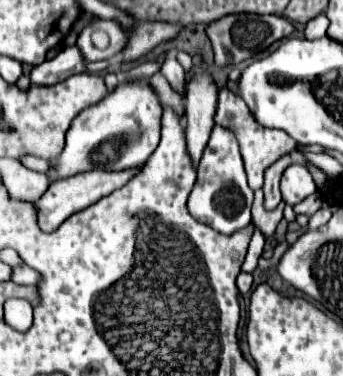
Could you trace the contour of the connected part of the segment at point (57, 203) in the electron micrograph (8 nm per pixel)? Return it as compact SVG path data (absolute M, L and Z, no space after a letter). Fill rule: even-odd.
M142 167L128 169L128 171L84 171L84 175L72 175L72 179L56 179L56 183L52 183L50 189L36 201L38 223L42 231L54 231L72 213L78 213L88 205L96 203L98 199L106 197L108 193L124 187L132 179L132 175L140 173L140 169Z

